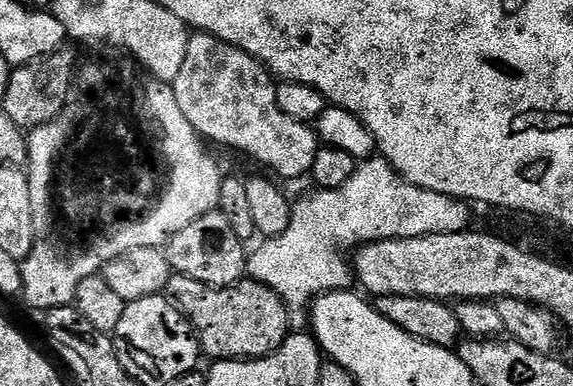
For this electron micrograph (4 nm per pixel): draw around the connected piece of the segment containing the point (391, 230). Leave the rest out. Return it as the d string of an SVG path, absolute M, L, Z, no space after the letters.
M381 156L360 161L353 176L346 184L341 184L341 188L316 189L314 193L292 205L289 228L285 228L281 236L263 238L254 247L256 250L252 249L247 256L246 277L250 281L273 288L273 292L281 296L291 317L292 331L295 332L308 329L311 303L316 298L322 294L330 294L333 290L346 290L352 285L350 282L353 282L353 266L349 255L356 248L366 246L368 242L384 242L394 238L416 238L426 234L462 234L470 227L467 225L471 222L472 207L466 201L409 184Z

